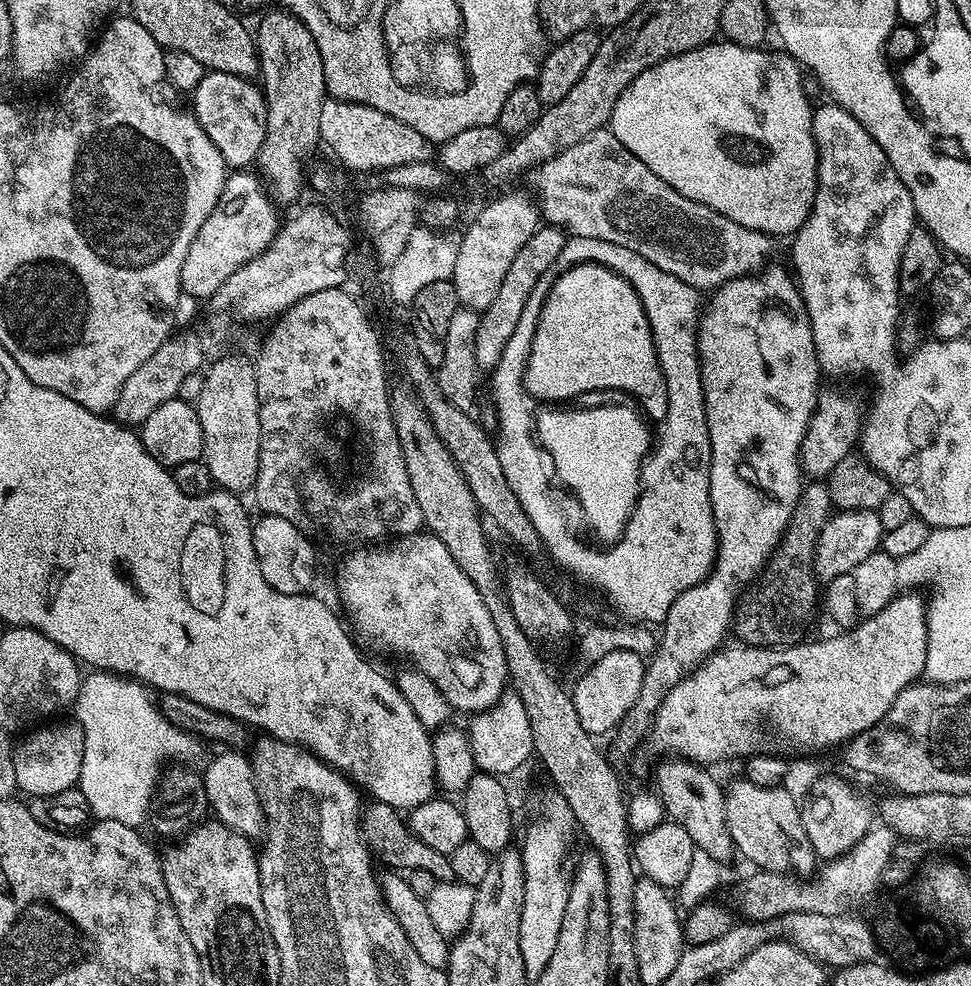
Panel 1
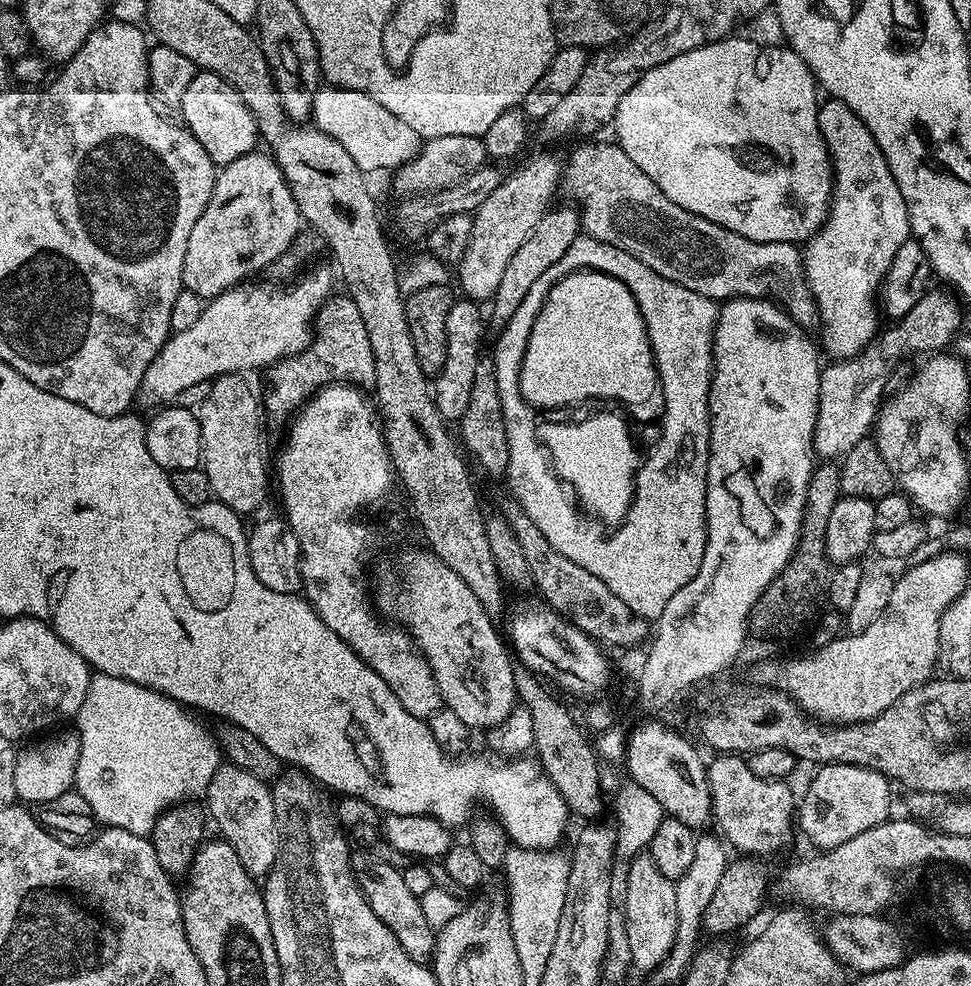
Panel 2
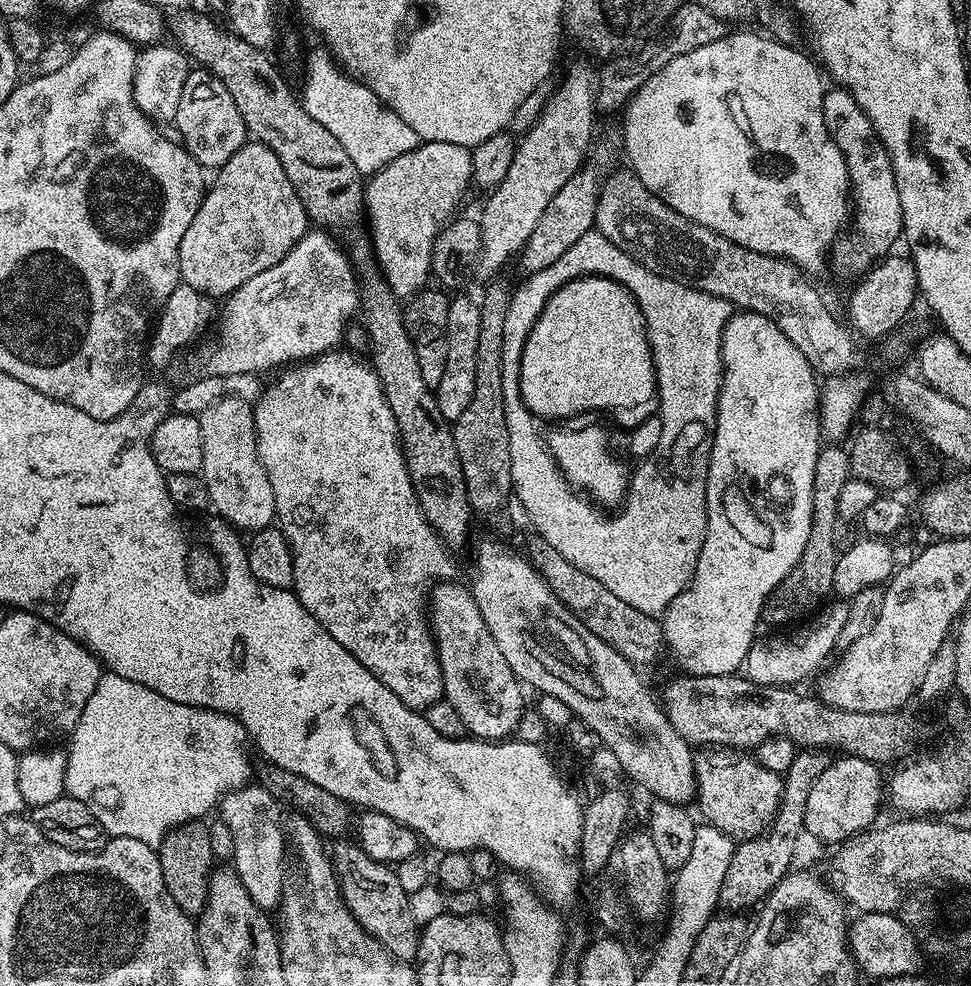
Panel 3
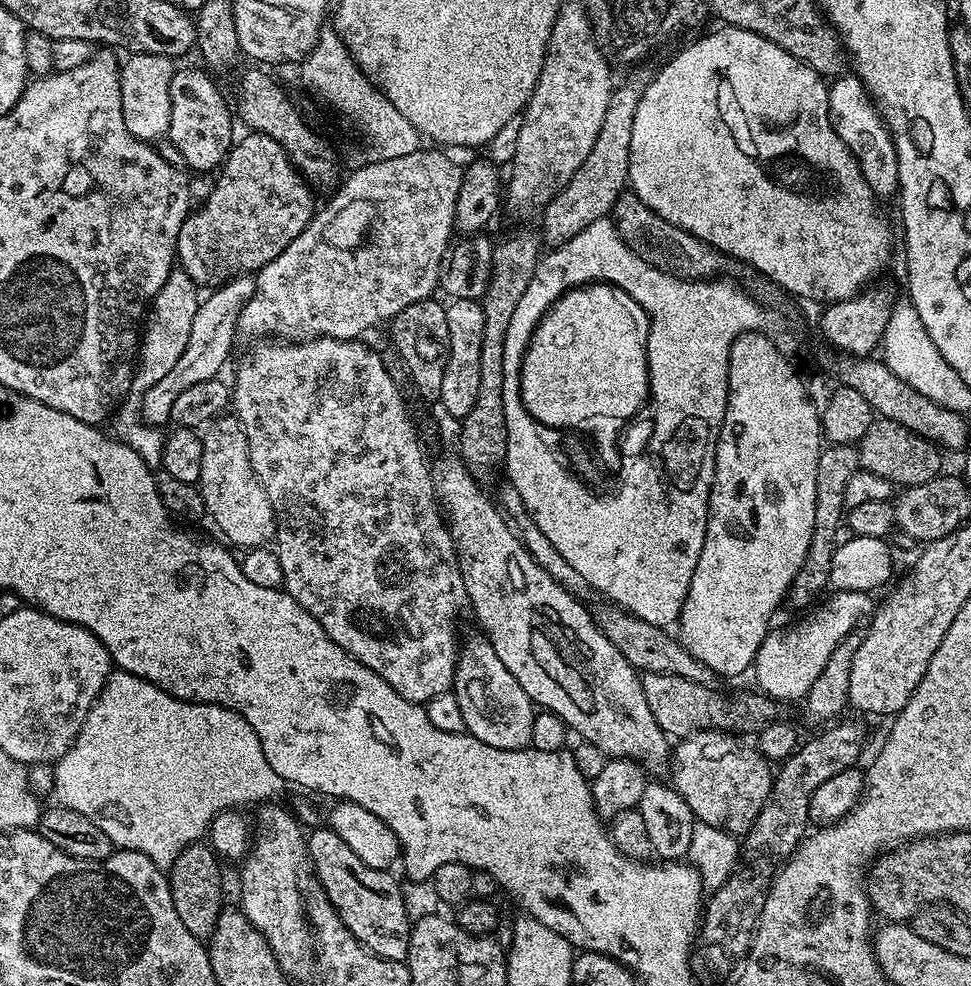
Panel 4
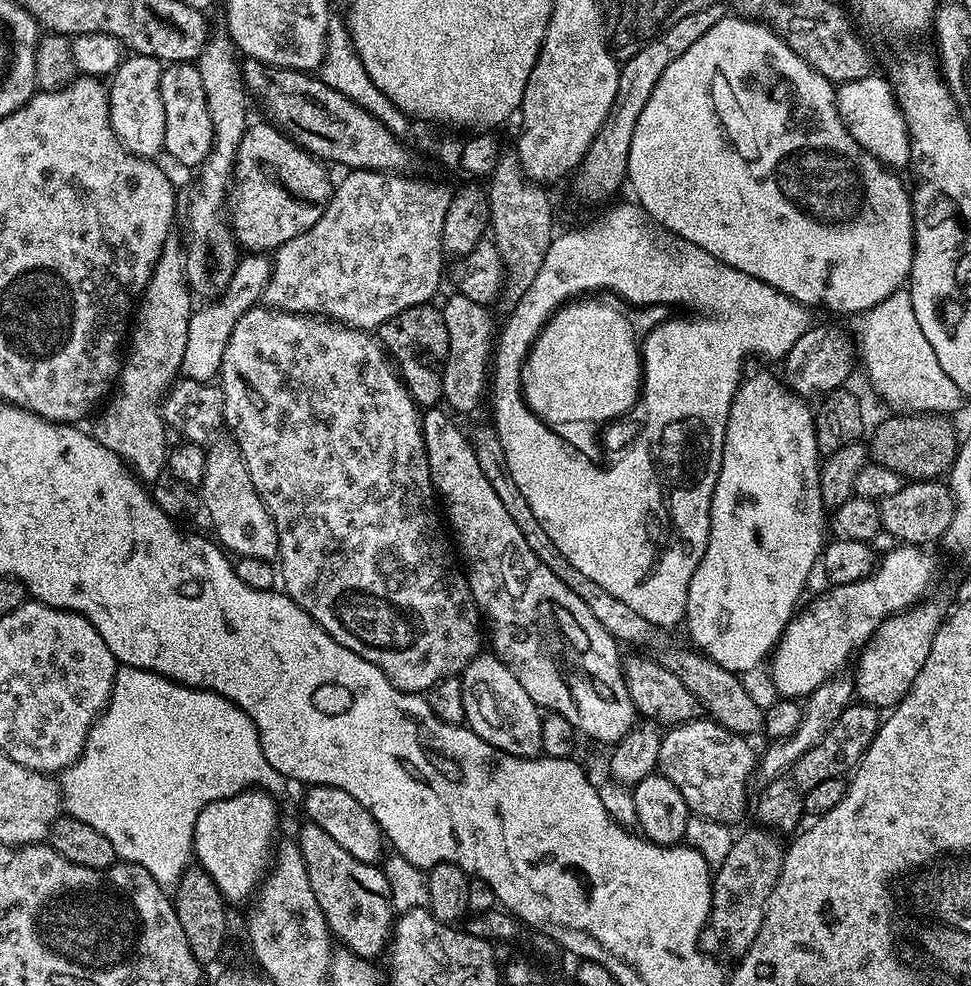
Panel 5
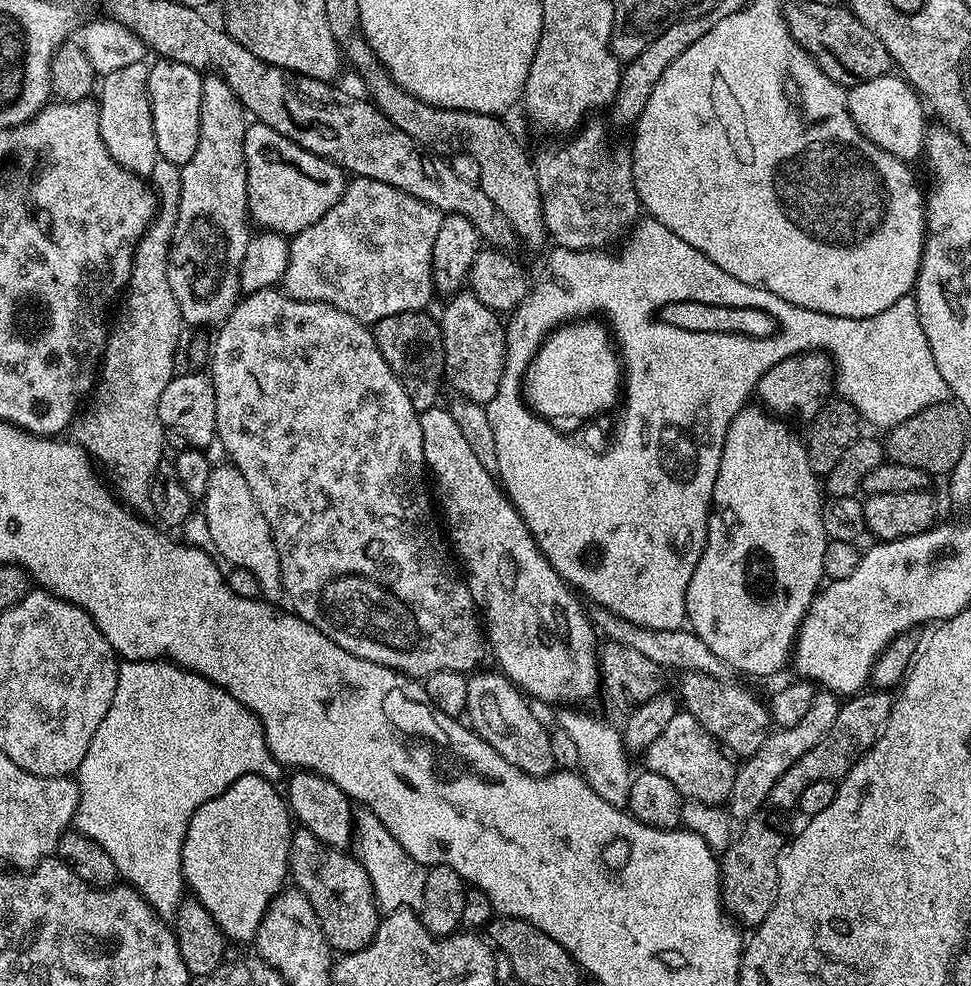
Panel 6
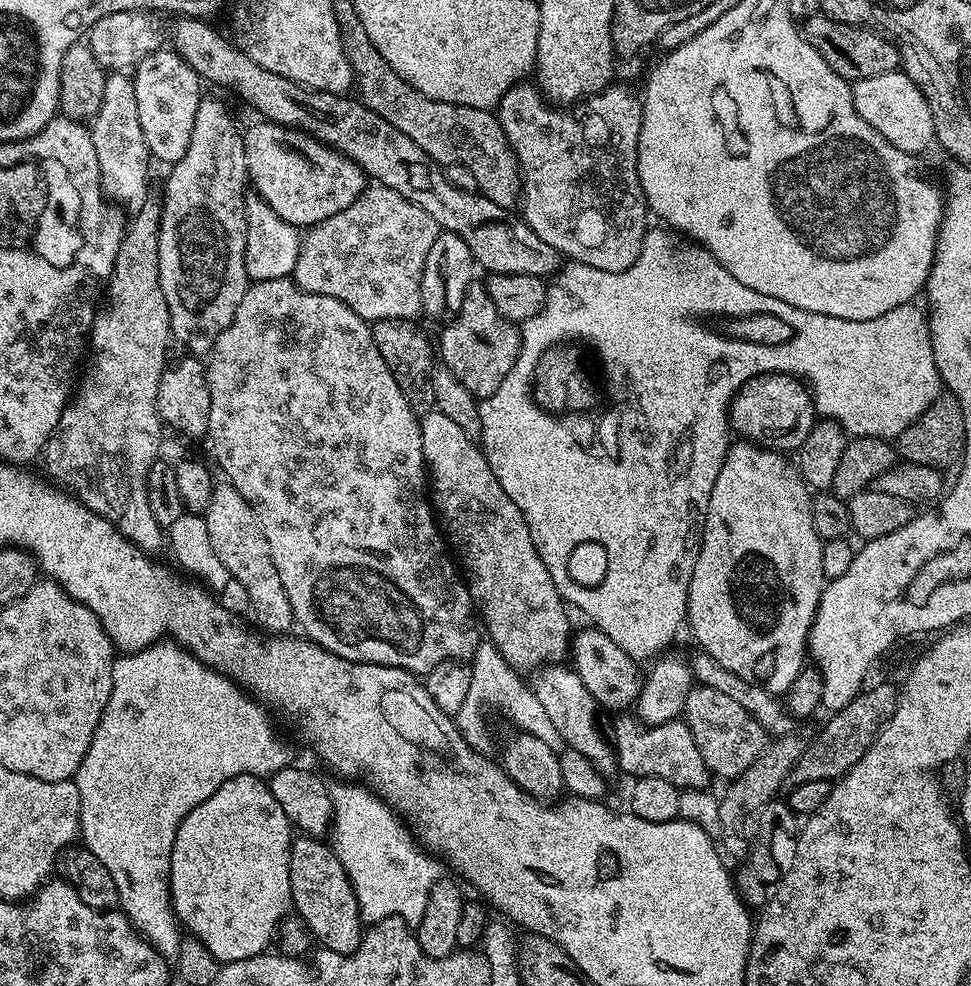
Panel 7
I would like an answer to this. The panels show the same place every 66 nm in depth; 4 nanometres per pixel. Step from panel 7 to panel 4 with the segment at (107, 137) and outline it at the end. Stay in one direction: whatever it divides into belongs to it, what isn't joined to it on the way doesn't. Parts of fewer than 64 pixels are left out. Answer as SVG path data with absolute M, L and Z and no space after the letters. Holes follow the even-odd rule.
M138 52L127 57L128 61L120 64L120 93L122 94L122 118L126 122L126 130L134 134L134 138L149 142L159 141L167 137L170 126L170 82L172 75L178 68L171 56L159 56L158 54L146 54Z

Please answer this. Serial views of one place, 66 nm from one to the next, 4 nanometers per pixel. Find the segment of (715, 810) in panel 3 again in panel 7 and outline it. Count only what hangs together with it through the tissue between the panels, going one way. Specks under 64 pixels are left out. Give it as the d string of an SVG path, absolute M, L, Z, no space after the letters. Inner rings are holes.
M630 714L619 715L615 720L617 721L612 728L612 732L610 728L610 740L616 754L617 767L621 773L628 774L630 778L665 778L666 781L670 781L681 790L702 790L708 786L709 781L711 782L711 772L708 771L705 760L702 758L693 736L690 734L687 721L677 718L662 724L644 725L640 723L637 717Z

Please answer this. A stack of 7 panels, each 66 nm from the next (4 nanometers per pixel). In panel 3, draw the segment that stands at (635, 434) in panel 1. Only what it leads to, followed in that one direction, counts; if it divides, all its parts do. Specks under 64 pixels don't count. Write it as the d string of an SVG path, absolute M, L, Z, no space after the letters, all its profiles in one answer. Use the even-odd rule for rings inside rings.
M600 427L554 430L547 433L546 443L569 484L577 489L582 488L581 491L603 507L617 507L624 502L630 483L628 469L612 454L606 434Z

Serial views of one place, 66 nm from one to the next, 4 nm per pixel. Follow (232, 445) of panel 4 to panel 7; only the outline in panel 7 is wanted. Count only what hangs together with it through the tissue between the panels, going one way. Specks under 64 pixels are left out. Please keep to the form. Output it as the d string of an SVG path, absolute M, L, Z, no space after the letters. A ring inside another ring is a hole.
M230 482L217 483L212 490L210 506L202 514L206 527L210 532L210 544L217 552L223 566L229 571L231 579L242 582L242 586L250 594L251 611L256 612L256 620L270 634L288 634L294 628L290 598L286 598L286 589L282 586L282 578L278 578L278 570L274 570L274 558L270 558L270 542L266 542L266 534L262 534L262 526L246 498Z

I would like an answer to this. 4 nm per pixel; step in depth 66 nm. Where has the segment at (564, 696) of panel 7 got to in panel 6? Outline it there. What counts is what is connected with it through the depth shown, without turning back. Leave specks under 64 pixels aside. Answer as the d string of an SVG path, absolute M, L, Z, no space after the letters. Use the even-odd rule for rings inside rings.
M564 706L559 709L559 731L570 734L574 738L574 747L578 749L578 768L584 781L602 798L602 802L610 802L610 806L627 809L630 798L630 786L633 773L628 773L629 755L624 747L624 738L619 731L616 732L604 720L591 716L588 712L575 712L575 707Z

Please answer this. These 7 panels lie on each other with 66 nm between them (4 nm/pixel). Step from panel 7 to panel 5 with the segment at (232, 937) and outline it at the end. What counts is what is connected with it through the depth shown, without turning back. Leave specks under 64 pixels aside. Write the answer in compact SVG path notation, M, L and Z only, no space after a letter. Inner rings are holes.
M245 790L238 794L234 794L230 798L222 798L218 802L210 802L206 807L204 807L202 814L198 814L198 822L194 826L194 838L192 839L192 850L194 853L195 863L199 865L199 867L203 868L206 874L210 874L210 878L216 883L216 886L220 891L220 895L229 905L240 904L244 899L247 901L249 897L259 889L270 867L270 861L274 856L274 843L272 844L272 839L276 836L276 804L277 801L273 799L273 797L269 796L267 791Z

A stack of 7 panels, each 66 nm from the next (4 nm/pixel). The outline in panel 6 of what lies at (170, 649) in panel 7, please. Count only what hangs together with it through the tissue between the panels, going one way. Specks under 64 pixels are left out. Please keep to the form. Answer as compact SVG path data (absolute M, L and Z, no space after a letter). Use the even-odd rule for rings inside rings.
M124 660L118 667L118 682L114 686L114 698L110 702L110 710L106 710L106 718L102 718L102 726L94 730L94 738L90 742L90 750L86 758L82 758L80 768L74 774L76 785L80 787L80 797L78 798L78 810L74 821L75 831L86 834L86 838L94 838L106 854L110 854L110 859L114 861L114 866L121 881L127 882L135 888L140 896L149 906L156 911L161 918L175 917L178 906L186 892L184 875L182 874L182 842L186 838L186 830L190 826L190 818L206 802L218 798L222 790L226 790L238 778L246 774L263 774L267 780L279 781L282 766L268 755L268 743L264 737L264 727L260 720L246 706L238 702L226 690L222 690L213 680L208 680L205 676L199 676L193 672L187 672L184 668L179 668L177 664L167 660Z

